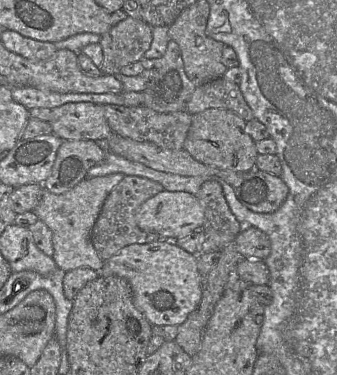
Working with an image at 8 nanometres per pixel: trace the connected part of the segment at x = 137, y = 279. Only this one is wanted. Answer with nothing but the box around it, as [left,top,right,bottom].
[99,240,204,326]

